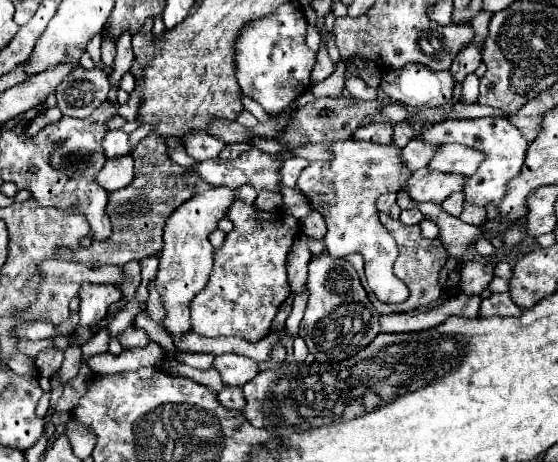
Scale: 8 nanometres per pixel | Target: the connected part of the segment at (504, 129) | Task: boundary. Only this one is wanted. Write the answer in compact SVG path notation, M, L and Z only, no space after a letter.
M486 116L486 118L478 118L478 120L446 120L446 122L434 124L430 128L424 128L420 138L426 142L432 142L432 144L460 142L470 148L478 148L486 154L486 160L478 168L478 172L472 174L464 186L466 200L474 202L478 206L486 206L486 202L494 202L498 206L502 202L502 198L506 194L506 184L522 168L524 154L528 148L528 142L522 138L522 132L516 130L504 116Z

